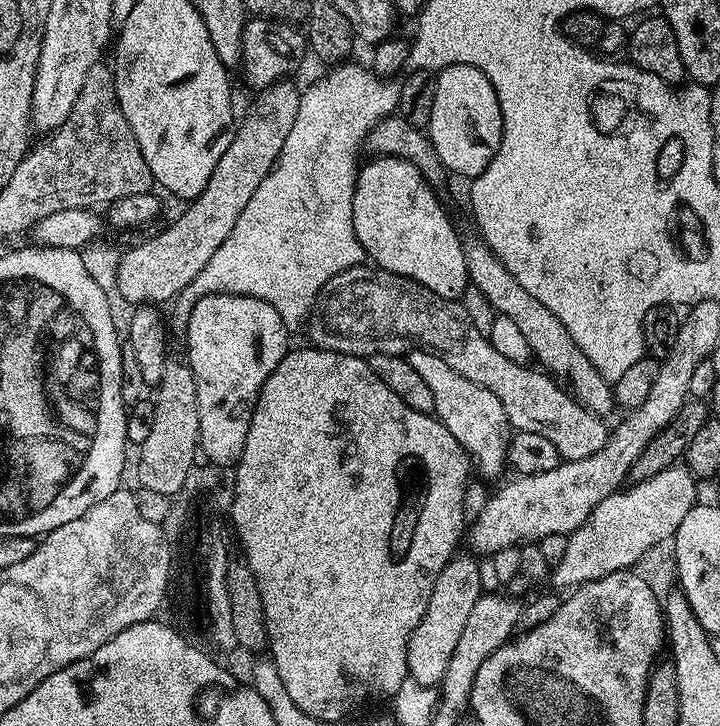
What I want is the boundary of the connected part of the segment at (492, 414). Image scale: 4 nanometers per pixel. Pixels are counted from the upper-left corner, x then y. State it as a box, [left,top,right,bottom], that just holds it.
[406,350,510,478]

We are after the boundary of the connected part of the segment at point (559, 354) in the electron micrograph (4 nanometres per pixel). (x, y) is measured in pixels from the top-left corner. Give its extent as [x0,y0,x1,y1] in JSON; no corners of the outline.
[462,235,614,418]

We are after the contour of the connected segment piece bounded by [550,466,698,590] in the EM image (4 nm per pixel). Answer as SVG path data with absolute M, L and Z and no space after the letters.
M673 466L649 480L629 483L602 498L586 523L568 536L566 554L562 554L554 566L550 580L560 588L568 588L564 590L572 590L587 580L597 580L611 572L636 566L655 544L675 537L678 526L682 526L682 518L698 503L696 484L697 477L687 466Z

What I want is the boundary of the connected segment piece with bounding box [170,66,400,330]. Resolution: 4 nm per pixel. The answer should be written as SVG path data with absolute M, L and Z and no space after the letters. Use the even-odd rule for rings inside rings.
M336 66L325 71L328 73L321 80L314 81L308 89L305 87L301 91L298 114L294 114L294 126L290 126L290 135L286 137L286 142L282 142L282 150L278 154L272 173L264 179L262 186L258 186L258 190L254 190L250 202L246 202L246 210L242 210L238 222L234 222L234 230L230 230L230 238L226 238L226 242L222 242L222 246L218 246L218 250L214 250L214 254L206 262L206 266L202 266L202 272L175 297L176 313L173 314L172 320L170 316L171 327L173 324L174 327L183 329L187 325L188 316L192 313L196 301L204 296L213 296L221 292L231 296L249 296L250 298L258 298L262 302L270 302L270 306L274 306L274 310L278 310L282 322L289 330L303 329L308 314L312 310L312 303L316 301L316 296L323 284L330 278L334 278L334 274L342 274L342 270L355 268L356 265L365 263L366 253L354 234L354 190L356 189L356 173L358 171L356 151L362 148L362 141L367 137L369 129L374 127L379 120L385 120L387 116L393 115L399 109L400 84L395 79L376 75L368 66L364 66L364 68L344 67L348 66Z

